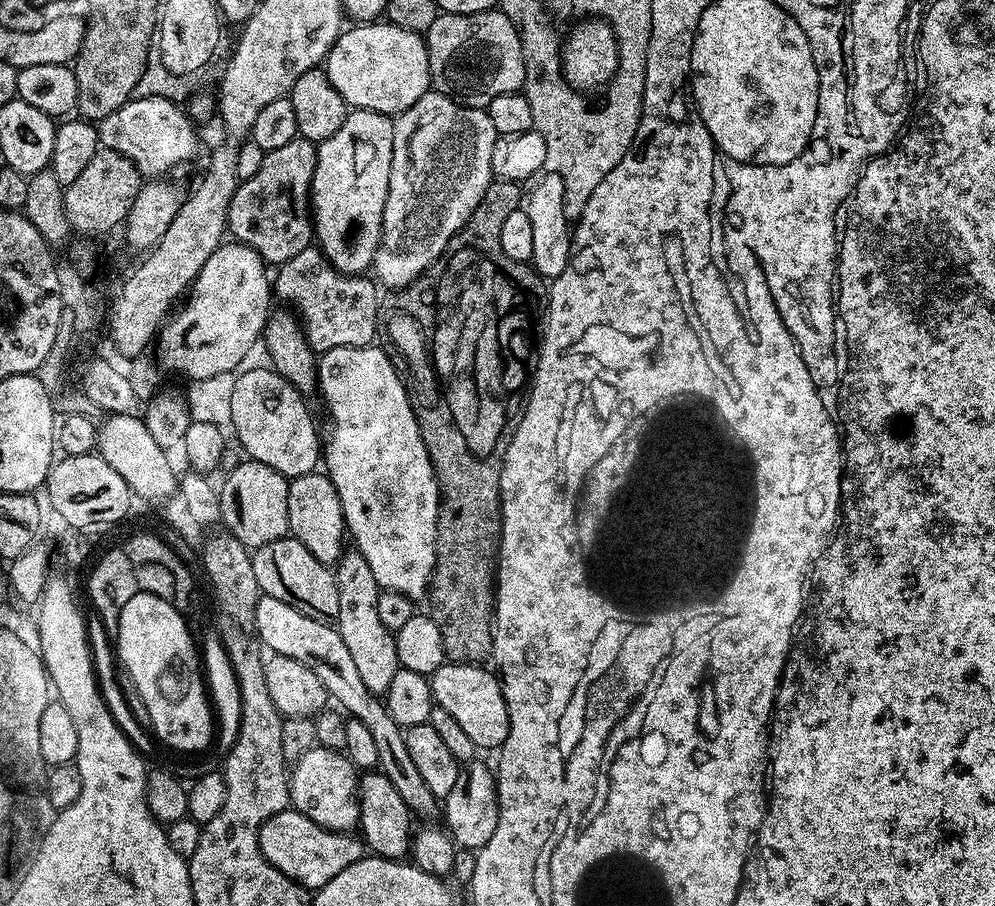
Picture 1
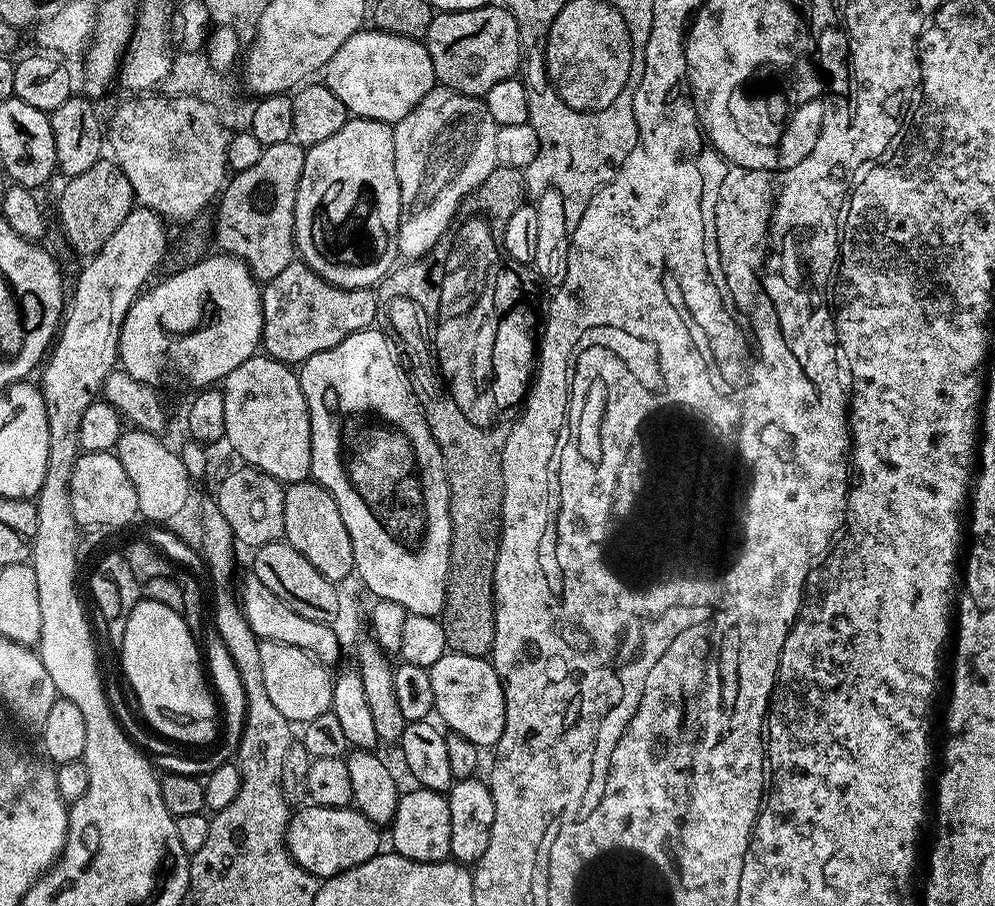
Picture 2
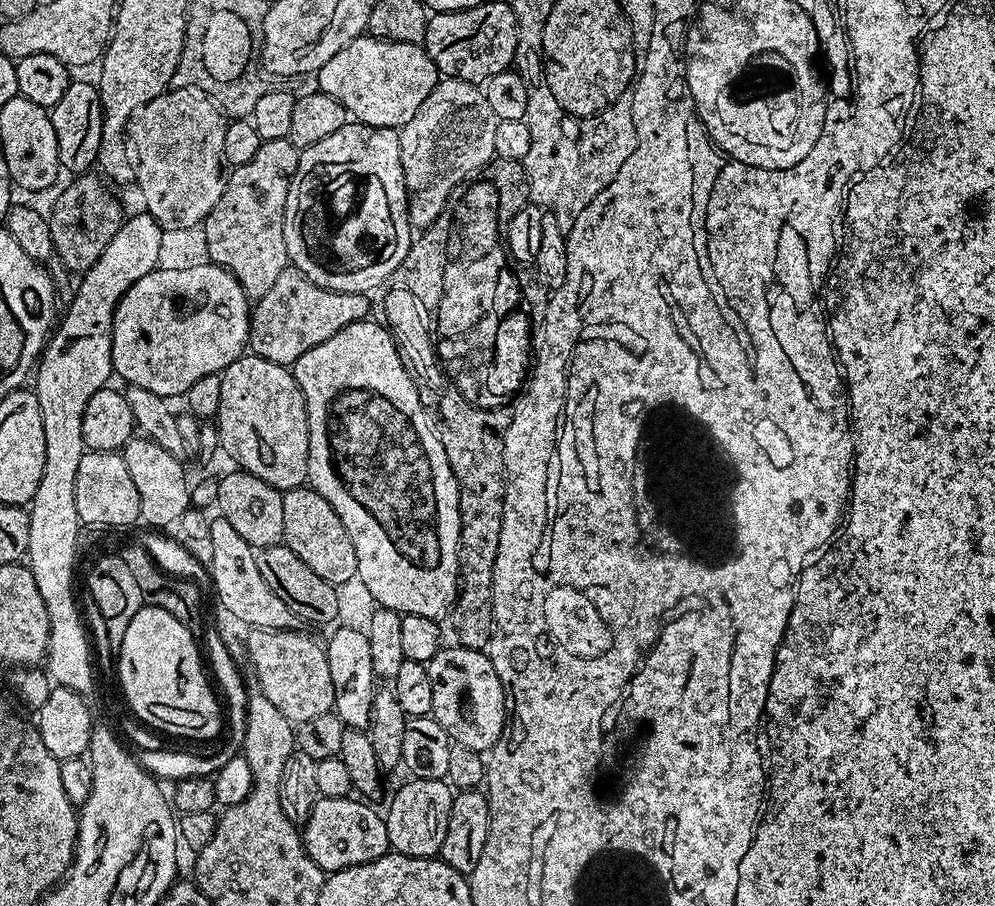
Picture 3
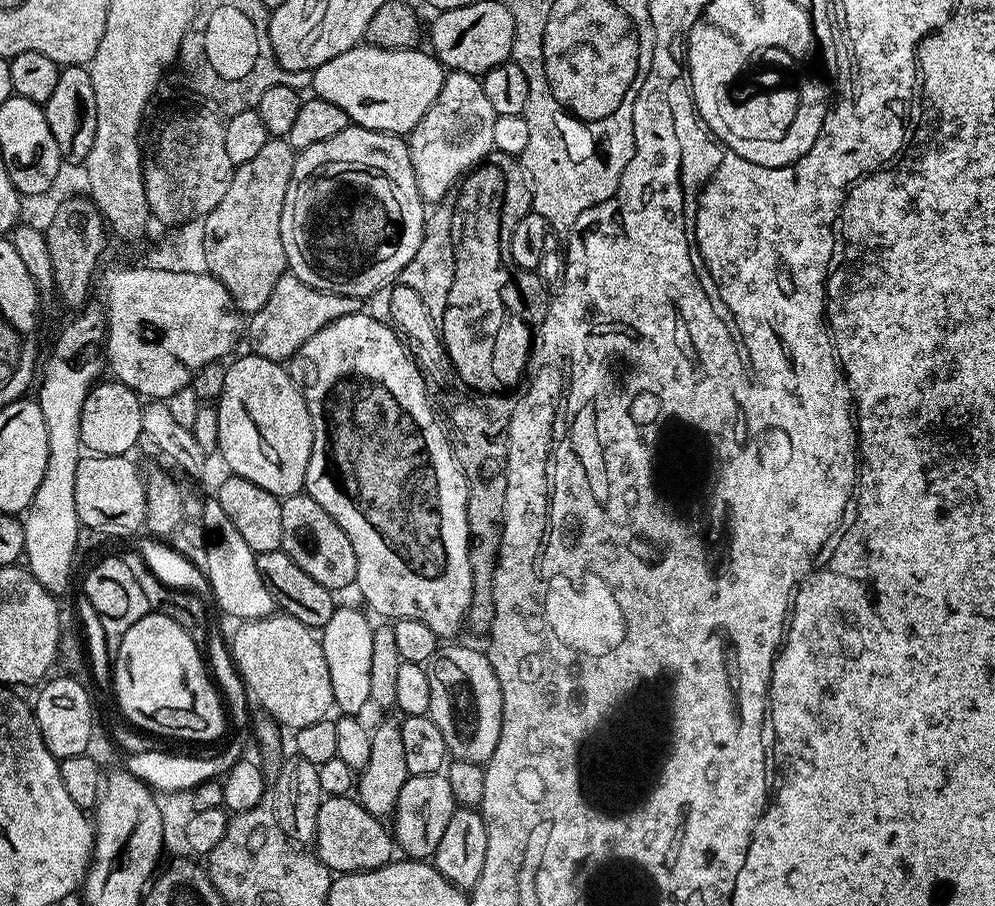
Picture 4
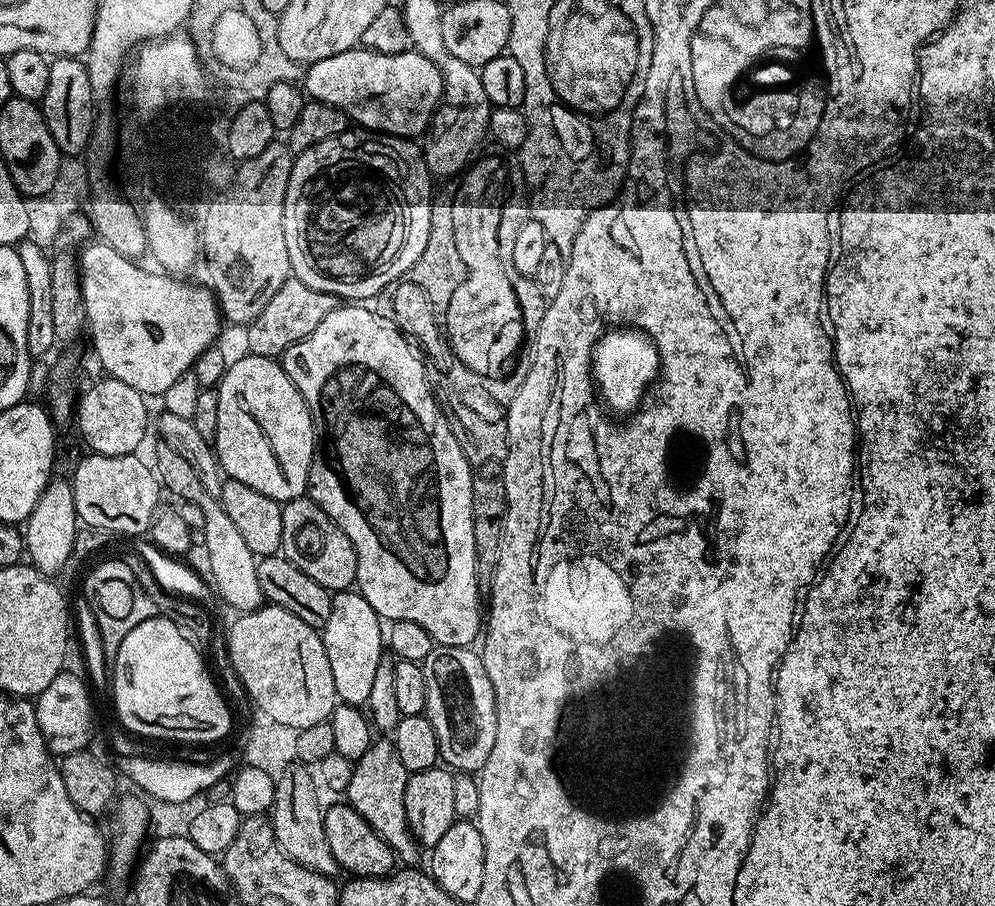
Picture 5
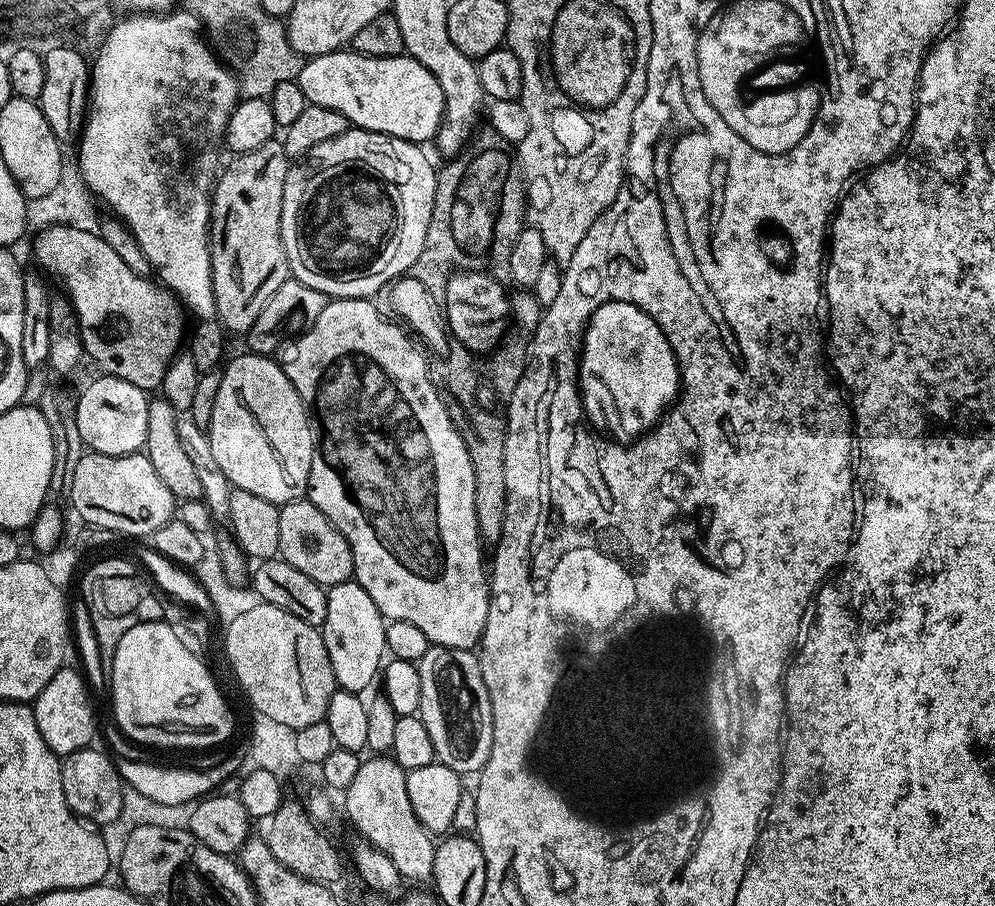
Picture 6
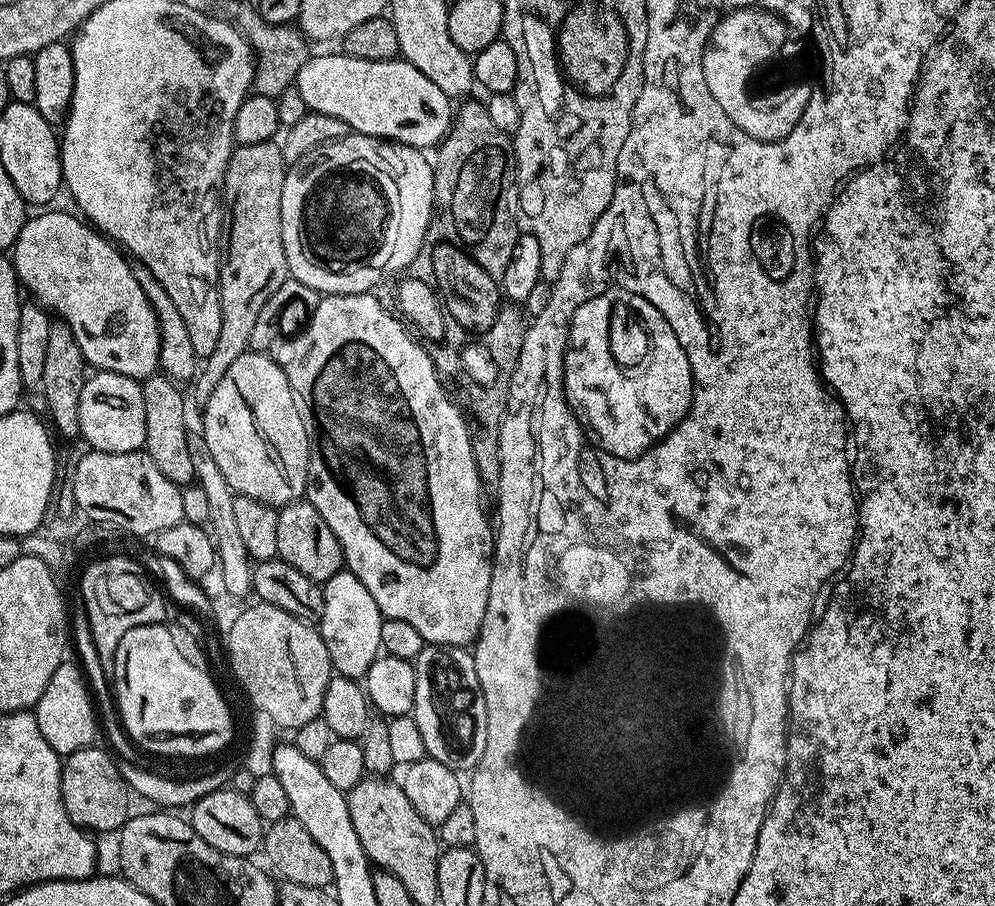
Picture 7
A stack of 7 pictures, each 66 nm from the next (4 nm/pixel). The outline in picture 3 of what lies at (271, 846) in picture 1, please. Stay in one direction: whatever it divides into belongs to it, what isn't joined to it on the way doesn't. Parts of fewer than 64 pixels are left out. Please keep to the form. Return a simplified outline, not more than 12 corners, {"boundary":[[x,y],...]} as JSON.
{"boundary":[[320,796],[302,825],[325,874],[388,855],[363,799]]}

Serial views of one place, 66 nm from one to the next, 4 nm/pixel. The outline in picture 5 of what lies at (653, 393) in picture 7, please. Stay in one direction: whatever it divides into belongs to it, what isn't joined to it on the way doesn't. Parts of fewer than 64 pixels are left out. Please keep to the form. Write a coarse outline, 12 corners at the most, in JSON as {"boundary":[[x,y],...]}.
{"boundary":[[647,332],[596,341],[590,372],[616,408],[632,408],[661,371]]}

